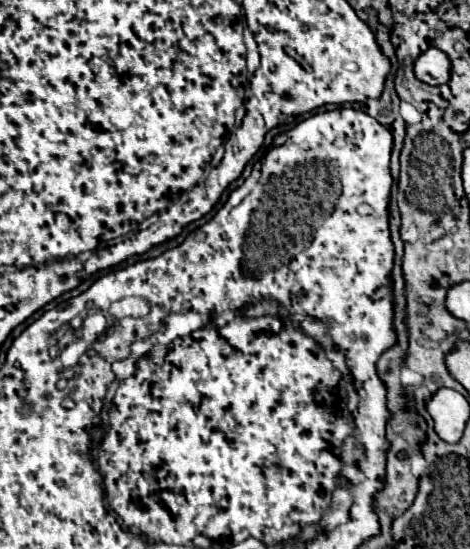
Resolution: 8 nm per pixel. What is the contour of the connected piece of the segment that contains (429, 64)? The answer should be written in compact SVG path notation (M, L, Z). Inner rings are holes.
M429 48L427 52L423 52L417 58L415 76L429 86L445 84L451 78L451 60L449 60L449 56L439 48Z

